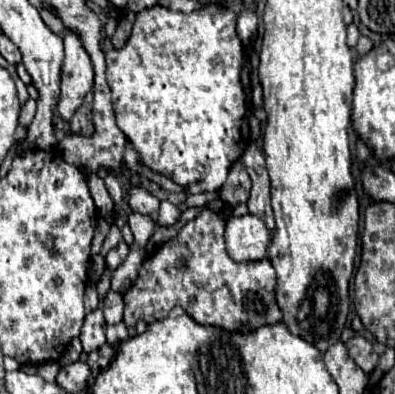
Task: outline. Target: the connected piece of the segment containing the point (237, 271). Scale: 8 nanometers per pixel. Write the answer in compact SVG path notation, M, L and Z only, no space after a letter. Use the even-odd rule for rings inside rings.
M201 210L197 218L189 220L175 238L159 246L145 262L143 268L139 270L137 282L123 294L125 300L125 318L123 322L127 326L135 326L139 320L145 320L147 324L165 318L175 306L181 306L197 324L201 326L219 326L227 332L241 332L249 334L261 326L267 324L277 324L281 322L281 310L275 302L275 268L271 262L257 260L257 262L241 262L237 264L235 260L229 258L225 250L225 220L213 212L213 210Z

